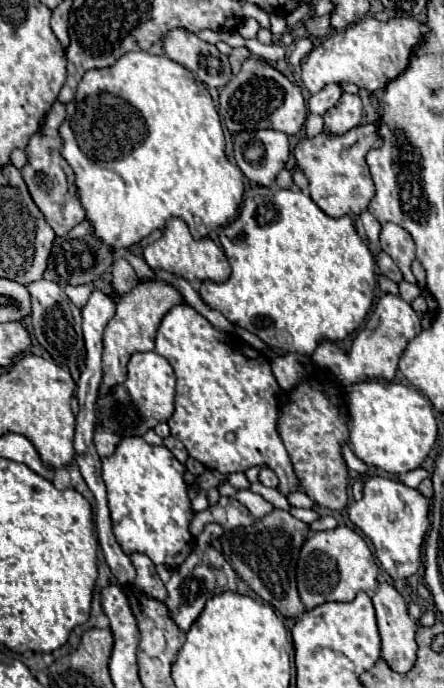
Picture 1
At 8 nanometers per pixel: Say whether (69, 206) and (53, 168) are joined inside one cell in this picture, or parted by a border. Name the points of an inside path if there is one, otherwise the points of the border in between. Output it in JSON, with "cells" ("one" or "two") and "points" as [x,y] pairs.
{"cells":"one","points":[[65,197],[63,183]]}

